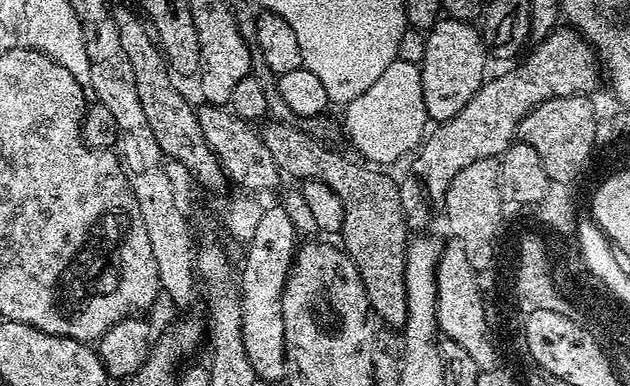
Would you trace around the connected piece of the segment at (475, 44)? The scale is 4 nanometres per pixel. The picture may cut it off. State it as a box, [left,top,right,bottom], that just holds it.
[418,17,490,124]

